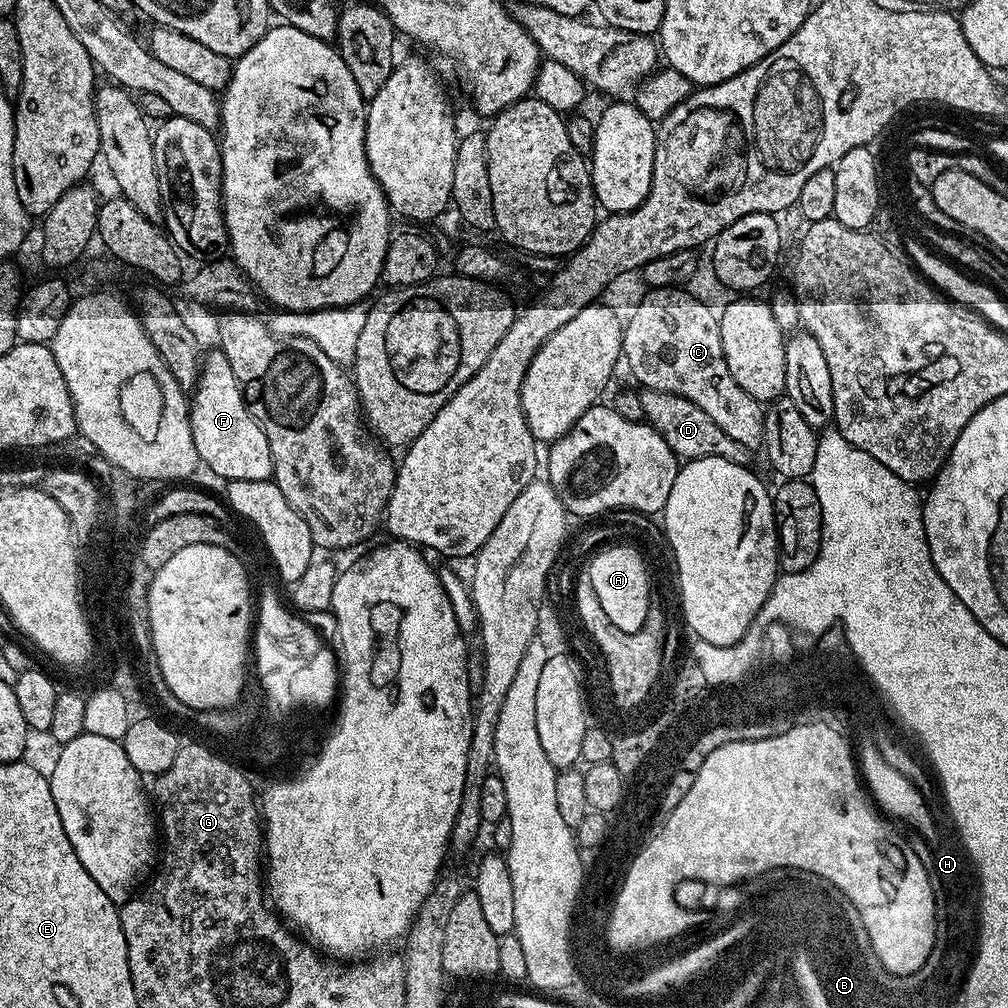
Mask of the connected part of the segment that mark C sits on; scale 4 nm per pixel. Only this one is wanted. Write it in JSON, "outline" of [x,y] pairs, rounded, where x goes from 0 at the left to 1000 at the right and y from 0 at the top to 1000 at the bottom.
{"outline":[[[678,285],[648,286],[618,322],[617,353],[636,386],[657,387],[688,399],[728,438],[750,446],[758,439],[758,405],[728,379],[716,347],[714,314],[706,309],[707,303],[697,302]]]}

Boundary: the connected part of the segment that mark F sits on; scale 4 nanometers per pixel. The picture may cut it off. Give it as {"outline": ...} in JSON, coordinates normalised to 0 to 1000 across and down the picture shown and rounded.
{"outline":[[[211,347],[201,354],[198,375],[188,393],[188,416],[192,442],[201,463],[219,472],[219,477],[265,476],[269,473],[268,438],[264,438],[264,431],[260,431],[256,419],[246,410],[242,392],[238,390],[232,367],[228,367],[222,349]]]}

